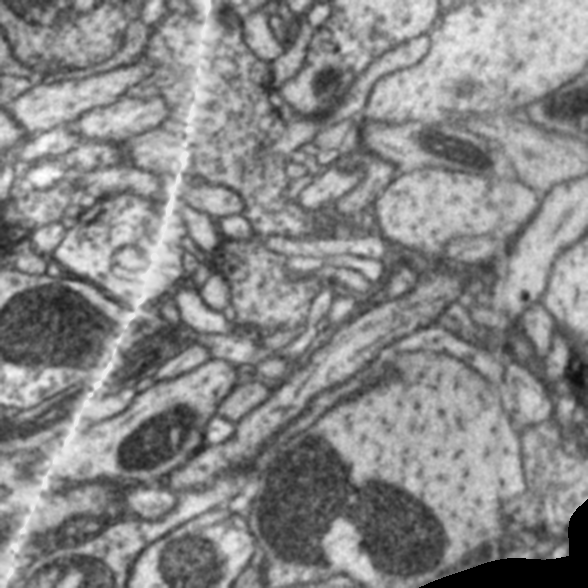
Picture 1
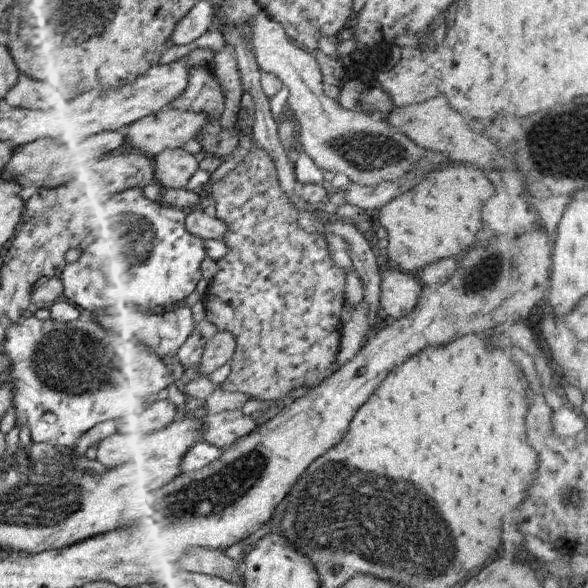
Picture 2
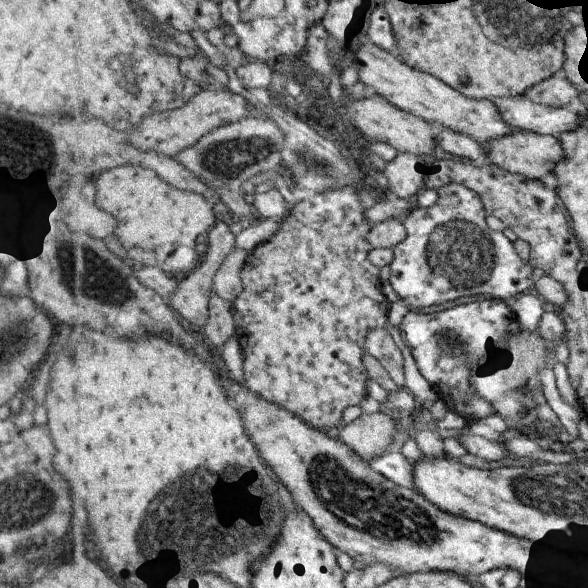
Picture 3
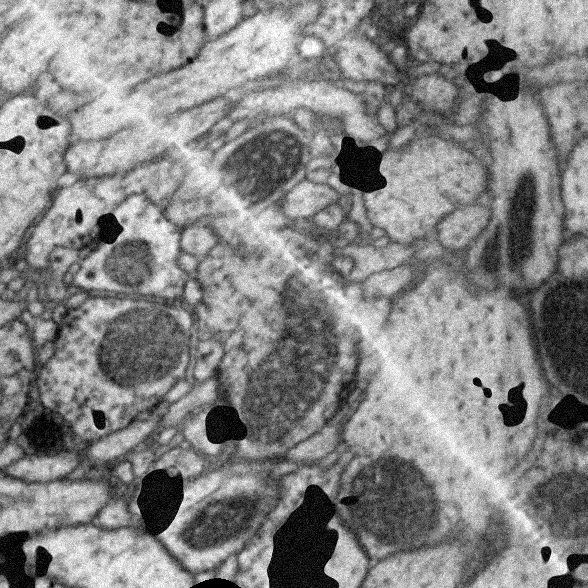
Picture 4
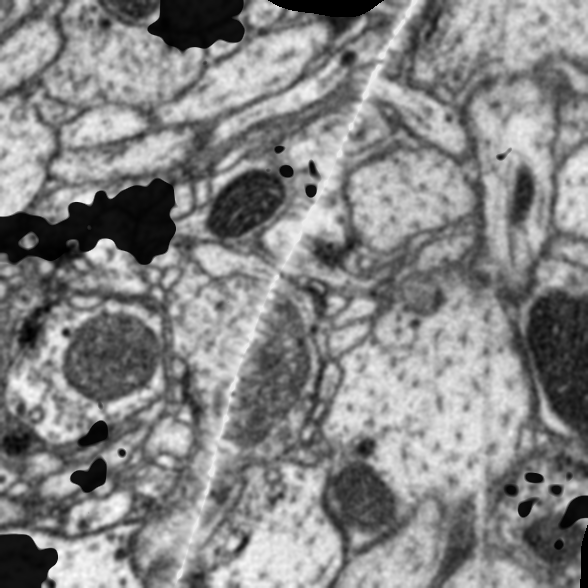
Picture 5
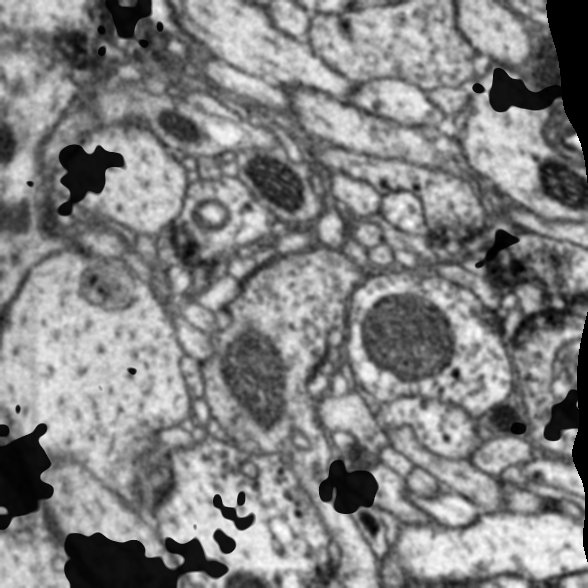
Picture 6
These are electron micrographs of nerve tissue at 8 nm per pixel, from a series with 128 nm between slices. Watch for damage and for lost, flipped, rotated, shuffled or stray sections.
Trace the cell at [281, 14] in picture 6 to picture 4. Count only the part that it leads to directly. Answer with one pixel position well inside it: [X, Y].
[222, 14]

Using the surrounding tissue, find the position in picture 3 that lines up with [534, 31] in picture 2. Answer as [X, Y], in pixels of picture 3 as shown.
[51, 39]

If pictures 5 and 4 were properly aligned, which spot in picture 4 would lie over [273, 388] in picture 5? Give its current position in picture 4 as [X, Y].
[300, 383]

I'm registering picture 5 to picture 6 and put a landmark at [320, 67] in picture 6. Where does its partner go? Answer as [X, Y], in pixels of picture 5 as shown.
[206, 87]

